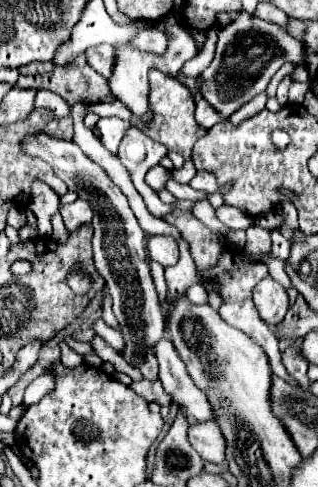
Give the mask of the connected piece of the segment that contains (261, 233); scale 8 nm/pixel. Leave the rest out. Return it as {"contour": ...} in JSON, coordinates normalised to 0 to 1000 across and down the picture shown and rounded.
{"contour":[[[789,464],[777,472],[777,517],[789,517],[796,526],[821,526],[846,517],[846,505],[852,505],[846,472],[821,464]]]}

